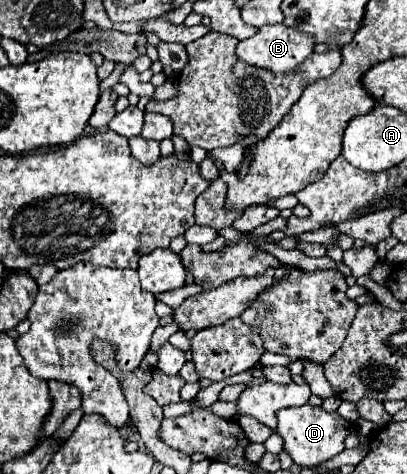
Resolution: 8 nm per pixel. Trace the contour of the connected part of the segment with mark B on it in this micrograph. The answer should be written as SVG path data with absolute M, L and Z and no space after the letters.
M271 24L257 30L255 36L237 44L237 56L251 66L267 68L271 72L293 72L309 54L313 54L315 40L305 32L289 28L285 24Z

